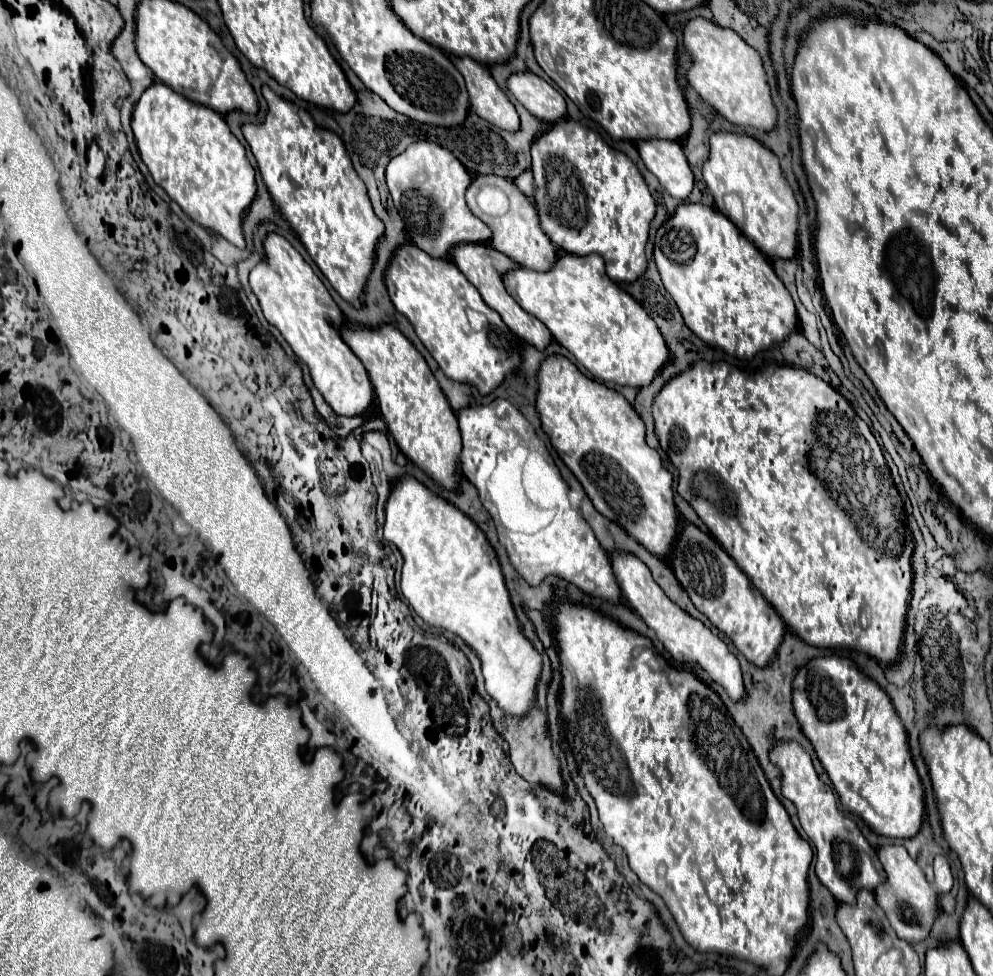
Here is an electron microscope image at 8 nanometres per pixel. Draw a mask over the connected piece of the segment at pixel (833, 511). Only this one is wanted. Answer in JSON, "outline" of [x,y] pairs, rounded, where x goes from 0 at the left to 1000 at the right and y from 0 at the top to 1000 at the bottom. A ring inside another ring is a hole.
{"outline":[[[711,370],[699,372],[687,384],[675,388],[657,415],[663,448],[679,448],[679,442],[687,440],[689,460],[673,462],[677,476],[685,483],[685,493],[701,493],[703,485],[711,485],[719,489],[713,495],[731,495],[739,503],[743,519],[735,528],[719,524],[719,519],[697,522],[771,616],[781,622],[792,640],[814,661],[828,665],[860,663],[886,679],[898,679],[906,669],[910,651],[920,554],[912,534],[894,536],[894,546],[884,546],[884,536],[880,536],[880,546],[866,546],[854,526],[828,499],[828,493],[822,491],[820,472],[834,472],[830,470],[834,464],[826,462],[830,458],[826,452],[826,446],[830,446],[830,427],[840,427],[840,421],[850,421],[856,429],[862,427],[856,413],[844,401],[812,378],[773,372],[765,380],[749,382],[729,370],[723,374],[713,374]],[[667,433],[677,433],[677,446],[667,442]]]}

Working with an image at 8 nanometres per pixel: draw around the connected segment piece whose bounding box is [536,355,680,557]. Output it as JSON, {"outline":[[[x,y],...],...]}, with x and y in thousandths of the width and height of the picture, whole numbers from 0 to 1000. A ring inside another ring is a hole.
{"outline":[[[558,364],[558,366],[552,366],[542,380],[540,421],[544,425],[548,444],[554,448],[556,458],[562,462],[564,470],[586,495],[598,519],[608,530],[622,536],[657,569],[669,571],[675,565],[685,540],[683,526],[679,519],[679,507],[677,507],[677,487],[675,483],[669,481],[663,462],[651,456],[651,438],[642,427],[642,423],[636,419],[636,415],[618,399],[612,399],[610,394],[584,382],[582,376],[570,366]]]}

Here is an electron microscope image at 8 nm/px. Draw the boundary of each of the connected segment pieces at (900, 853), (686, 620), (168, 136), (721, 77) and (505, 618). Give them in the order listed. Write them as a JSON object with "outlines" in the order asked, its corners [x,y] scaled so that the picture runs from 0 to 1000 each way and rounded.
{"outlines":[[[[896,866],[896,868],[886,868],[884,870],[884,880],[892,892],[892,903],[880,911],[880,917],[884,921],[884,927],[888,933],[892,933],[892,940],[902,954],[902,958],[914,966],[924,966],[935,960],[941,938],[945,933],[945,913],[955,915],[959,911],[959,894],[953,884],[953,878],[945,876],[941,880],[941,905],[935,905],[931,894],[926,892],[924,884],[912,874],[910,868],[906,866]]],[[[618,565],[618,569],[614,569],[614,575],[616,575],[616,583],[620,589],[622,601],[626,606],[626,614],[661,649],[663,657],[671,663],[671,667],[681,677],[703,679],[707,685],[711,685],[711,690],[715,690],[715,694],[721,700],[725,700],[733,708],[735,716],[739,716],[739,718],[749,716],[749,700],[747,700],[745,679],[733,667],[731,659],[727,655],[723,655],[707,636],[695,632],[679,616],[675,616],[671,612],[671,608],[663,601],[663,597],[659,597],[655,583],[640,569],[630,569],[626,565]]],[[[155,85],[143,95],[135,110],[133,134],[143,165],[147,167],[155,185],[171,200],[171,204],[177,206],[193,226],[246,255],[244,220],[258,202],[256,173],[248,163],[246,149],[232,136],[224,118],[211,110],[203,110],[201,106],[185,101],[165,85]]],[[[701,17],[689,28],[689,48],[697,58],[691,81],[713,108],[739,128],[755,128],[769,134],[779,132],[781,110],[775,99],[767,60],[741,32],[727,30],[719,22]]],[[[409,487],[395,499],[389,515],[387,552],[389,556],[397,556],[405,567],[405,608],[413,622],[429,638],[465,653],[465,657],[483,673],[489,706],[510,733],[530,733],[538,720],[538,706],[546,688],[546,675],[524,647],[502,571],[481,538],[455,515],[427,499],[421,491]]]]}

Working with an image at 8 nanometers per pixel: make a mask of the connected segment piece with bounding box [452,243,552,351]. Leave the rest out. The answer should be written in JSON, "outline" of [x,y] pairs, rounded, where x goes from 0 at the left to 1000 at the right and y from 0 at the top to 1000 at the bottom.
{"outline":[[[465,249],[461,253],[455,255],[455,265],[459,269],[459,274],[469,282],[469,286],[483,298],[487,310],[491,310],[504,325],[506,329],[510,331],[510,335],[522,343],[524,347],[528,347],[530,351],[538,353],[540,358],[550,358],[554,351],[556,351],[556,341],[548,335],[546,329],[542,329],[540,325],[536,325],[534,321],[530,321],[508,296],[508,290],[506,290],[506,282],[514,276],[518,276],[520,272],[516,269],[514,263],[510,263],[508,259],[502,259],[499,255],[495,255],[493,251],[487,251],[487,249]]]}

